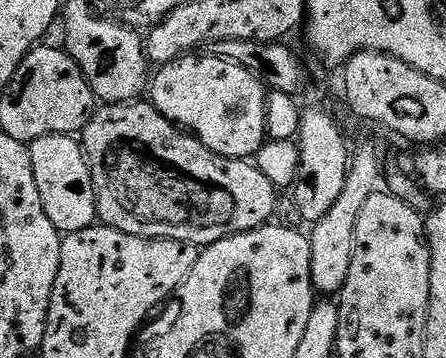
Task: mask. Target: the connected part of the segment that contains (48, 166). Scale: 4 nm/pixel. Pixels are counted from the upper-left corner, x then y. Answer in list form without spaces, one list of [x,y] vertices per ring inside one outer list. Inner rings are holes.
[[[47,135],[31,142],[29,154],[35,171],[35,187],[39,187],[39,199],[43,199],[47,219],[55,223],[62,235],[94,225],[98,220],[97,196],[82,142],[73,135]]]

